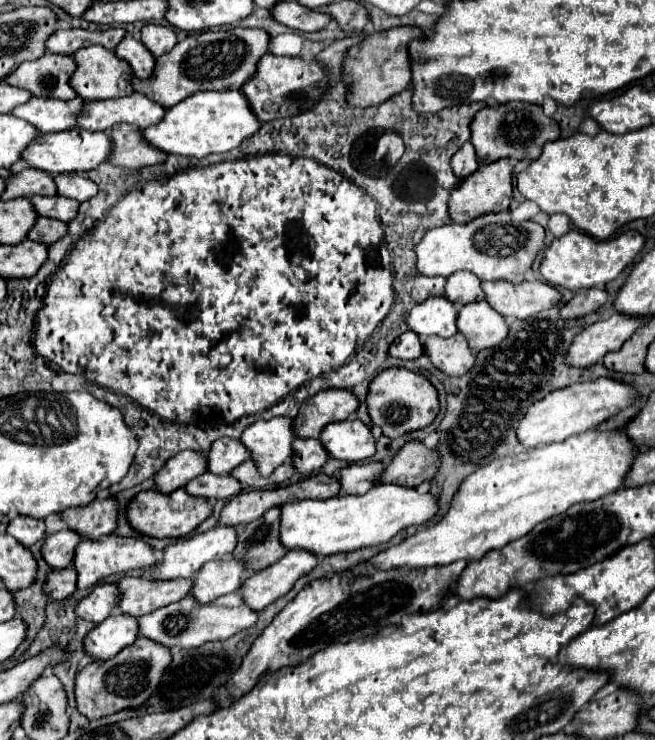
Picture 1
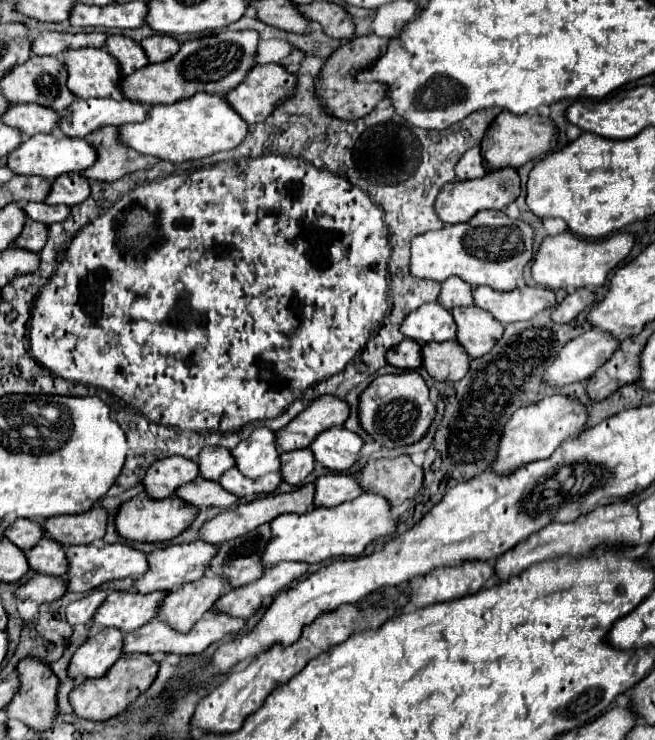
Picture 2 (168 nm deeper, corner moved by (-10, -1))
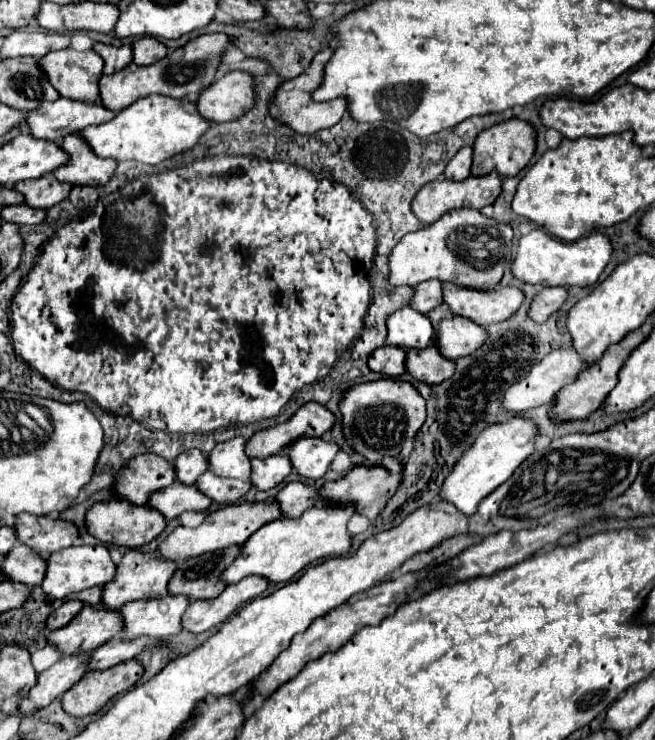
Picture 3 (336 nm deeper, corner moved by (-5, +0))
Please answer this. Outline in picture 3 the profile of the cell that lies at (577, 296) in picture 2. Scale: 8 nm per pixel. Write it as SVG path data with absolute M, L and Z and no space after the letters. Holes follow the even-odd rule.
M545 287L545 289L535 293L527 315L537 323L545 323L551 313L561 309L565 297L567 297L567 289L563 289L563 287Z

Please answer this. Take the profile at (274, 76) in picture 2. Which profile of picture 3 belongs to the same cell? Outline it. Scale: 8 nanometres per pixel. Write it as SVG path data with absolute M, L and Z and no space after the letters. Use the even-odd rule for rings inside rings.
M243 71L215 79L195 101L199 115L215 123L237 119L241 111L249 111L249 103L253 103L253 77Z

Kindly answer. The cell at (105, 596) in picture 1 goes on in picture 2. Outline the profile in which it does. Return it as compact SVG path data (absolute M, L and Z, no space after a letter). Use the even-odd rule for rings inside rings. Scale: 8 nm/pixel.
M94 590L94 592L90 592L86 598L72 602L72 604L66 608L66 620L68 620L72 626L88 624L88 622L94 618L96 610L104 604L106 596L108 596L108 590Z

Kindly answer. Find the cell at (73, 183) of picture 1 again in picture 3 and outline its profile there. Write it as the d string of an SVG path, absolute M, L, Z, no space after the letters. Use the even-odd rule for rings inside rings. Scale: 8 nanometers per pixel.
M43 175L41 179L15 183L13 189L17 189L25 197L25 205L35 209L49 209L69 195L71 185L59 183L57 179L53 179L53 175Z

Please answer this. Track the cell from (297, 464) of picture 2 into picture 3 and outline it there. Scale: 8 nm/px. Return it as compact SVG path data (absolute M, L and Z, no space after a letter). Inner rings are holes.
M277 453L265 459L251 459L251 485L259 491L277 487L291 473L291 463L287 455Z

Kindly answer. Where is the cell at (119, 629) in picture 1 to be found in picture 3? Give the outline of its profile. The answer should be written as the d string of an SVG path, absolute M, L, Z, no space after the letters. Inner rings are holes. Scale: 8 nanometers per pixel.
M85 655L61 657L55 665L43 671L37 677L33 691L29 691L27 697L19 701L19 717L35 715L39 709L47 707L53 699L69 691L85 675L85 671L81 671L81 663L85 663Z

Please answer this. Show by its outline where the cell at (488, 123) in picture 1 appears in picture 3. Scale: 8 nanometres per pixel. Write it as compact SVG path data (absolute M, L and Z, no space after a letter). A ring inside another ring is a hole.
M507 119L485 131L481 131L473 145L473 165L471 175L485 175L497 171L501 177L515 177L533 157L535 151L535 131L531 123L521 119Z

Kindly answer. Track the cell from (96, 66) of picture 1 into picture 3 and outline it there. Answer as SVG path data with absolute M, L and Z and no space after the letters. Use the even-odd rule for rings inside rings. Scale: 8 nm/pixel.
M51 51L39 59L39 67L61 97L85 103L99 101L103 63L95 51Z

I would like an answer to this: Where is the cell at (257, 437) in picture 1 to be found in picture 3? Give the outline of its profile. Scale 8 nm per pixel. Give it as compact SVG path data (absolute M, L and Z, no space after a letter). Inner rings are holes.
M233 437L225 443L217 443L207 455L209 471L213 471L217 477L247 479L251 475L251 463L243 451L245 443L247 439L243 437Z

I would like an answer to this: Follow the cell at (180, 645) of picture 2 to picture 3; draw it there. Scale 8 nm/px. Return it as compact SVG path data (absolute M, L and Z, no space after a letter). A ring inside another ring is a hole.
M109 639L109 643L97 647L97 651L91 653L87 661L87 671L105 671L109 667L115 667L123 661L129 661L145 647L145 643L153 643L153 639L135 639L133 643L127 643L125 639Z

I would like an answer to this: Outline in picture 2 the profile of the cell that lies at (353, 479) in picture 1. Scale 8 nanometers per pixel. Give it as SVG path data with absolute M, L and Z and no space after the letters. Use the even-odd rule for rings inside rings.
M328 474L316 480L316 496L314 506L338 506L342 502L354 500L362 494L362 486L358 484L356 474Z

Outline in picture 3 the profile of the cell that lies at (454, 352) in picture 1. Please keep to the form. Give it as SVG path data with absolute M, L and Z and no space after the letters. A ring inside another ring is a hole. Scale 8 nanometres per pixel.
M427 347L425 351L407 351L405 369L419 381L427 385L437 385L453 377L455 361L445 359L437 347Z

